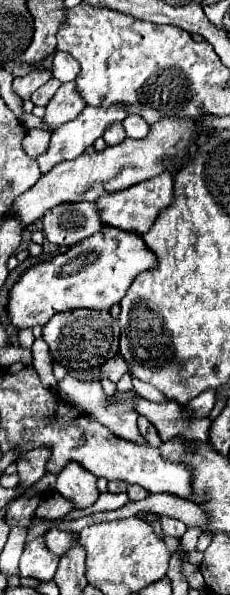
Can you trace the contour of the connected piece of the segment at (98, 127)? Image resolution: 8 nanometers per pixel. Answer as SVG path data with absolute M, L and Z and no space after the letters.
M85 107L73 121L51 131L49 149L37 157L41 173L47 173L59 161L79 157L101 137L107 125L123 121L125 117L127 111L123 111L123 107Z

